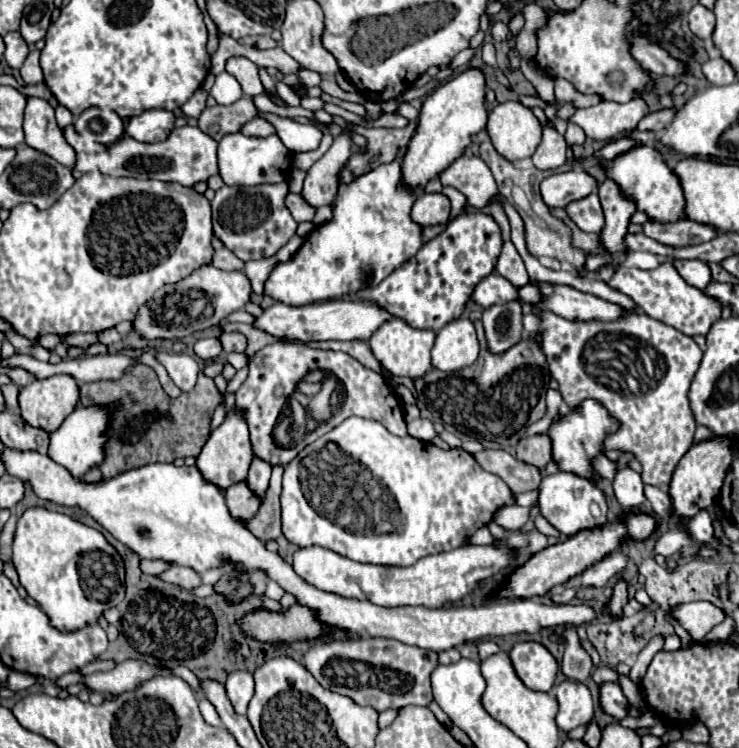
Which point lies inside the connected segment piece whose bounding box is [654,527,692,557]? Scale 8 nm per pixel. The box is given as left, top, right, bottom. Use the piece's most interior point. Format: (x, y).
(672, 541)

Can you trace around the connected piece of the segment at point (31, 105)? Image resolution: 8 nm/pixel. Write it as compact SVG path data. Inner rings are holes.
M28 97L24 115L24 133L28 147L46 153L64 167L72 167L76 153L72 147L68 147L68 141L64 139L62 129L56 123L54 109L50 107L48 101L40 97Z

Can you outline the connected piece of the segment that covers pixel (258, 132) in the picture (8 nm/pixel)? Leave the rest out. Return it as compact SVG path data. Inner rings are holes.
M256 117L256 119L248 121L248 123L242 127L240 133L252 135L252 137L268 137L268 135L276 135L276 129L274 129L274 125L272 125L270 121L266 121L266 119L262 119L262 117Z

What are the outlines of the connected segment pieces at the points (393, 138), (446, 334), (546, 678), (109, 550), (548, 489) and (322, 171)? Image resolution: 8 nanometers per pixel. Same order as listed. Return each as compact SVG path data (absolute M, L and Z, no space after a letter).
M412 119L404 129L358 129L368 139L368 153L352 153L352 171L368 171L376 163L388 163L388 159L398 157L398 149L406 147L418 129L418 119Z
M460 317L438 331L432 349L432 365L442 371L458 371L472 365L480 355L480 343L470 319Z
M520 641L510 649L510 661L520 681L534 691L550 691L558 671L552 653L536 641Z
M30 507L26 509L18 523L16 523L16 535L12 545L12 563L18 569L20 583L28 591L32 599L36 599L42 607L42 611L52 619L52 625L60 631L72 631L80 629L88 623L96 623L98 615L114 605L116 601L100 601L92 599L84 591L84 581L80 577L80 559L86 553L100 551L110 557L116 557L114 547L104 539L102 533L98 533L92 527L86 527L80 521L74 521L68 515L48 511L44 507Z
M558 471L556 475L546 475L540 483L540 497L538 505L542 515L564 535L572 537L584 529L596 529L606 523L608 505L604 493L588 479L580 479L578 475Z
M338 135L334 139L332 147L328 149L328 153L310 167L310 171L304 179L304 187L302 187L302 199L308 205L320 207L320 205L328 205L334 199L336 173L346 163L350 153L352 153L350 137Z

